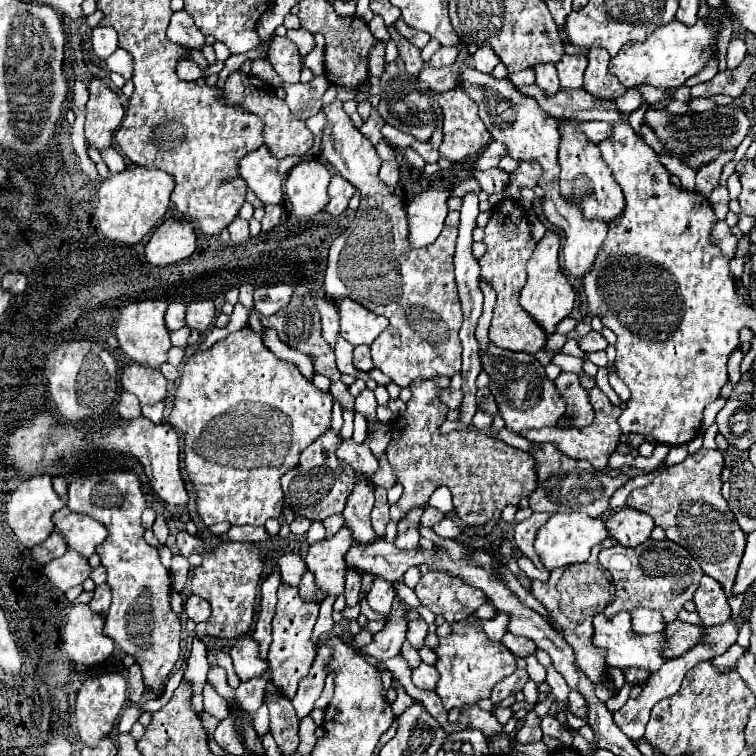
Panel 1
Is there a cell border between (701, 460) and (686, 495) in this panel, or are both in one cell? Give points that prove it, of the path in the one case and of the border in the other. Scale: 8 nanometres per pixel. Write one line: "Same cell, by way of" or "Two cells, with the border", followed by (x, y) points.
Same cell, by way of (701, 478)

